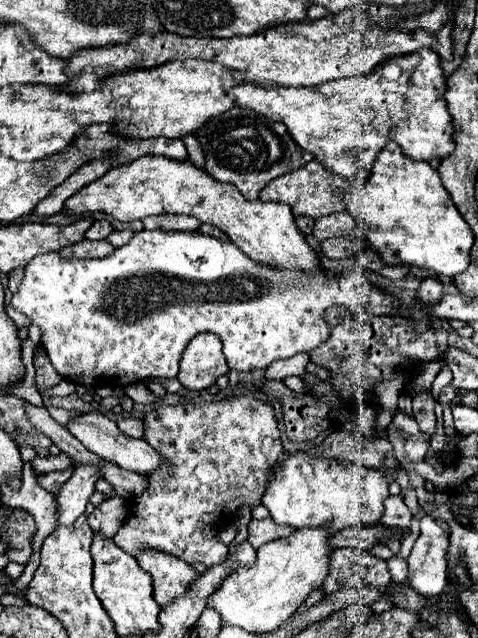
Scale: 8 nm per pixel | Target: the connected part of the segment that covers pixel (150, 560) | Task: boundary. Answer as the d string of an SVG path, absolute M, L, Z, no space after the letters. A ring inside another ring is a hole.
M143 548L141 552L135 552L135 560L145 572L151 574L155 590L153 596L161 606L181 596L197 576L197 572L189 564L161 550Z

